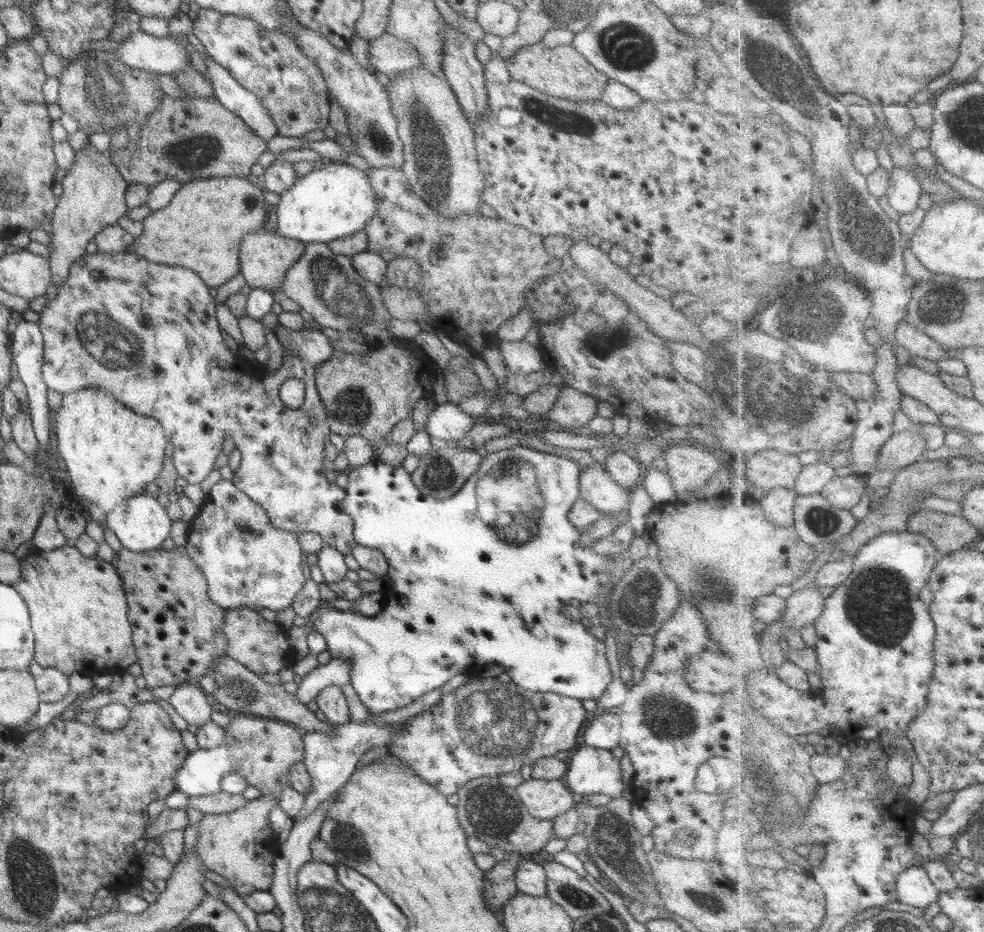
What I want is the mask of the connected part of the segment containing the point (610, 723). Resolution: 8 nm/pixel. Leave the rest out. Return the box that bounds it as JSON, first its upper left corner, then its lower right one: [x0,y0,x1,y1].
[584,713,622,750]

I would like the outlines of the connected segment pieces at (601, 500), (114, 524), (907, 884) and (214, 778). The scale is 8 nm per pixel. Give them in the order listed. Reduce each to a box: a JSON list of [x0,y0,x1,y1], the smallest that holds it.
[[579,464,631,513],[106,492,174,552],[899,865,941,909],[173,742,247,797]]

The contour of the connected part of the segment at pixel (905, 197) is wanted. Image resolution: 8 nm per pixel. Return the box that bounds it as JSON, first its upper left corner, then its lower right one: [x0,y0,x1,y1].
[889,167,922,214]

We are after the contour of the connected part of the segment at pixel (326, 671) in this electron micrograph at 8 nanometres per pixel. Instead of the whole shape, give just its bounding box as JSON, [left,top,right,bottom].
[294,658,351,705]

